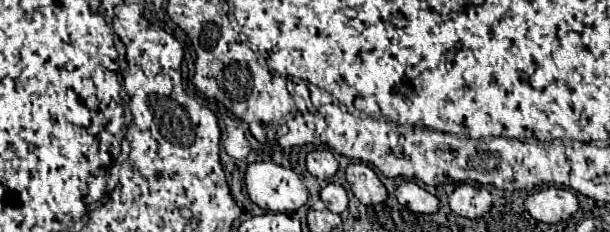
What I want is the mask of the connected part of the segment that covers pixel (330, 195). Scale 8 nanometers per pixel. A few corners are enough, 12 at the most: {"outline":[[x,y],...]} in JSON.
{"outline":[[328,182],[320,198],[328,210],[342,214],[348,208],[346,190]]}

